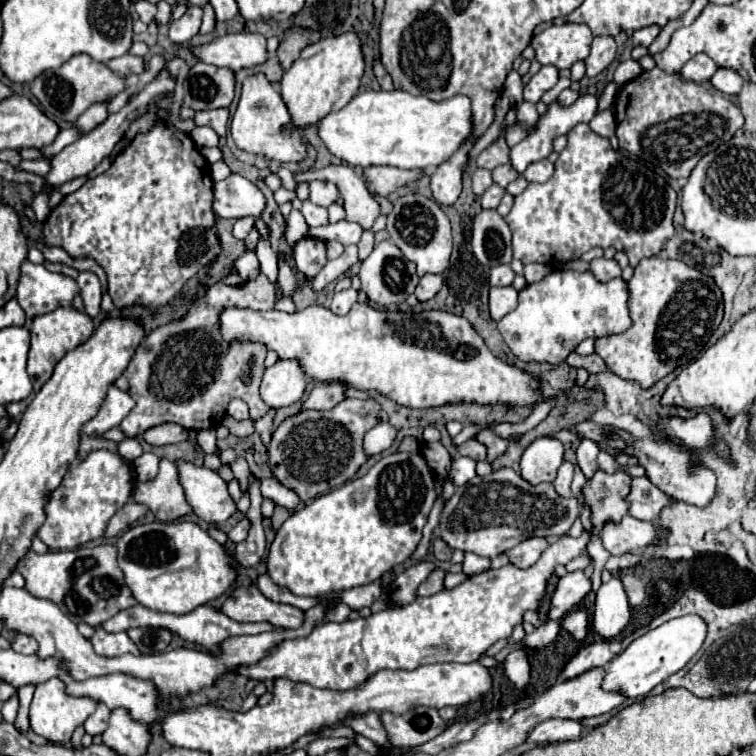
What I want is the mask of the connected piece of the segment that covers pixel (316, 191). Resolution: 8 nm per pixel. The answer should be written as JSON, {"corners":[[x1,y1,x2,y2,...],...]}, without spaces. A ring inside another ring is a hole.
{"corners":[[311,181,311,195,309,195,309,199,313,203,329,207,331,203,337,201,337,197,339,197,339,189,335,187,335,183,329,183,329,181]]}

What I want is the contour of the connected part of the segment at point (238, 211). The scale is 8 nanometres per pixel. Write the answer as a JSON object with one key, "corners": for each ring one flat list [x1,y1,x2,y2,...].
{"corners":[[231,173,227,179,217,181,213,185,213,195,215,195,213,201,215,215,225,219,231,217,239,219,245,215,261,217,267,205,263,191,255,183,237,173]]}

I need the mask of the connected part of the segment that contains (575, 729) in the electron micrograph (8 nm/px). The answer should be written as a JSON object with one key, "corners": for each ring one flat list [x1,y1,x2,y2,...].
{"corners":[[545,719,545,721,537,723,529,731,527,741,533,741,537,745,545,745,545,743,579,739,585,733,587,733,587,727,583,727,579,721,571,721,571,719]]}

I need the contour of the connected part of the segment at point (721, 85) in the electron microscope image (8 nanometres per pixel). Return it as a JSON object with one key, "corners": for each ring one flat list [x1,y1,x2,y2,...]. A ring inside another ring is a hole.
{"corners":[[717,69,717,73,711,77,711,83,717,91,725,93,725,95,737,95,741,91,743,79,737,71,731,69]]}

